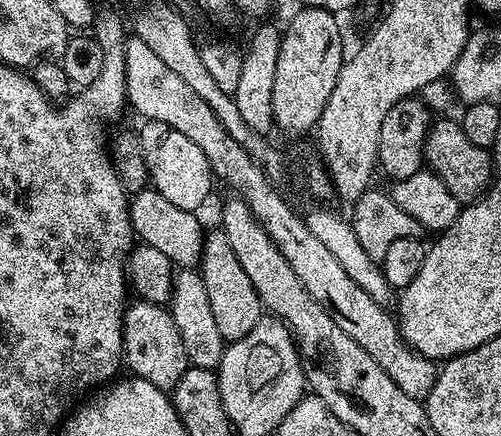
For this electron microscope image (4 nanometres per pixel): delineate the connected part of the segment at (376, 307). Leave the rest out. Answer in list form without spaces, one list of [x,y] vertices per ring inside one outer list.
[[[135,34],[129,35],[125,39],[124,53],[126,54],[126,92],[128,94],[127,107],[132,108],[144,120],[157,120],[166,122],[166,126],[174,126],[174,130],[179,130],[202,154],[206,154],[206,162],[210,162],[213,177],[220,180],[228,188],[233,188],[235,195],[250,206],[257,222],[266,230],[268,237],[282,250],[282,258],[290,262],[290,270],[298,274],[302,286],[338,322],[338,327],[358,342],[382,370],[394,381],[394,386],[402,390],[402,394],[410,394],[410,398],[424,402],[427,401],[430,390],[434,390],[434,382],[438,371],[438,364],[435,360],[428,360],[422,354],[418,354],[408,345],[399,331],[394,330],[394,316],[387,311],[385,305],[374,302],[358,282],[350,279],[350,274],[342,270],[338,263],[338,258],[330,254],[330,249],[324,245],[315,234],[310,234],[310,226],[306,226],[304,216],[298,214],[284,201],[277,185],[269,180],[264,169],[256,163],[230,134],[218,122],[214,110],[194,94],[194,89],[174,74],[174,70],[169,70],[162,63],[162,58],[142,42]]]

